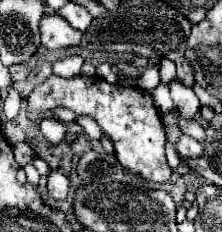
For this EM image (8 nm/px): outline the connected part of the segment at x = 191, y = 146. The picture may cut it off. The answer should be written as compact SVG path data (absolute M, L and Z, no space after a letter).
M179 135L177 153L181 157L185 157L185 159L195 159L195 157L199 157L203 153L203 145L197 139L189 137L189 135Z

